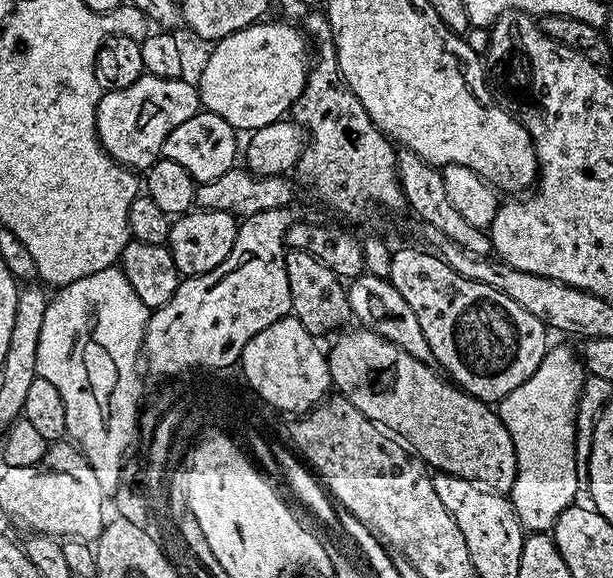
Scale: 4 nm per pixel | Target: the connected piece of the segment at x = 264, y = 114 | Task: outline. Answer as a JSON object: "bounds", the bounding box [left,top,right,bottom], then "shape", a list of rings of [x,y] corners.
{"bounds":[197,20,309,132],"shape":[[[260,20],[214,43],[197,81],[200,105],[229,121],[239,132],[250,132],[280,121],[290,111],[307,83],[309,44],[303,32],[296,25],[293,27],[283,22],[267,21]]]}

